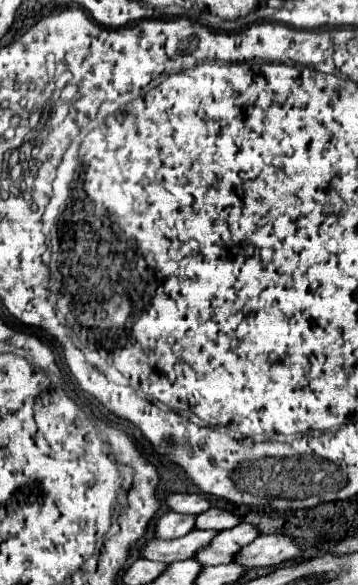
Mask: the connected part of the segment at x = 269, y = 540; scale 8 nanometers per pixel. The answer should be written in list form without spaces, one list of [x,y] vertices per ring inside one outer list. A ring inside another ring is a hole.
[[[260,535],[250,545],[242,547],[234,555],[234,561],[246,569],[256,569],[256,567],[280,565],[282,561],[288,561],[288,559],[296,557],[298,553],[300,553],[300,547],[290,537]]]

